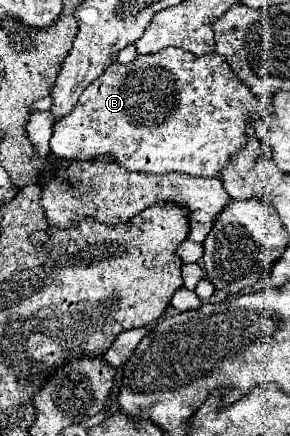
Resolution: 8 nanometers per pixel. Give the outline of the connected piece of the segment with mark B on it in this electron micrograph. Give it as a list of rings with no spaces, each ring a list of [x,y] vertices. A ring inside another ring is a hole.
[[[163,48],[161,52],[155,54],[141,54],[137,56],[131,64],[121,64],[121,62],[113,62],[105,74],[101,74],[97,80],[93,80],[85,92],[81,94],[77,106],[61,120],[55,122],[53,126],[53,138],[51,138],[51,152],[59,158],[67,158],[67,160],[97,160],[101,156],[111,156],[113,162],[121,164],[123,168],[131,170],[131,172],[147,172],[147,174],[165,174],[165,172],[181,172],[181,174],[189,174],[189,176],[217,176],[219,170],[225,166],[227,158],[231,158],[237,150],[241,150],[247,142],[247,122],[253,116],[261,116],[261,114],[269,114],[269,106],[263,102],[257,102],[257,98],[253,98],[251,90],[245,86],[243,80],[237,78],[237,74],[229,68],[229,64],[219,56],[219,54],[205,54],[205,56],[197,56],[191,54],[187,50],[181,48]]]

